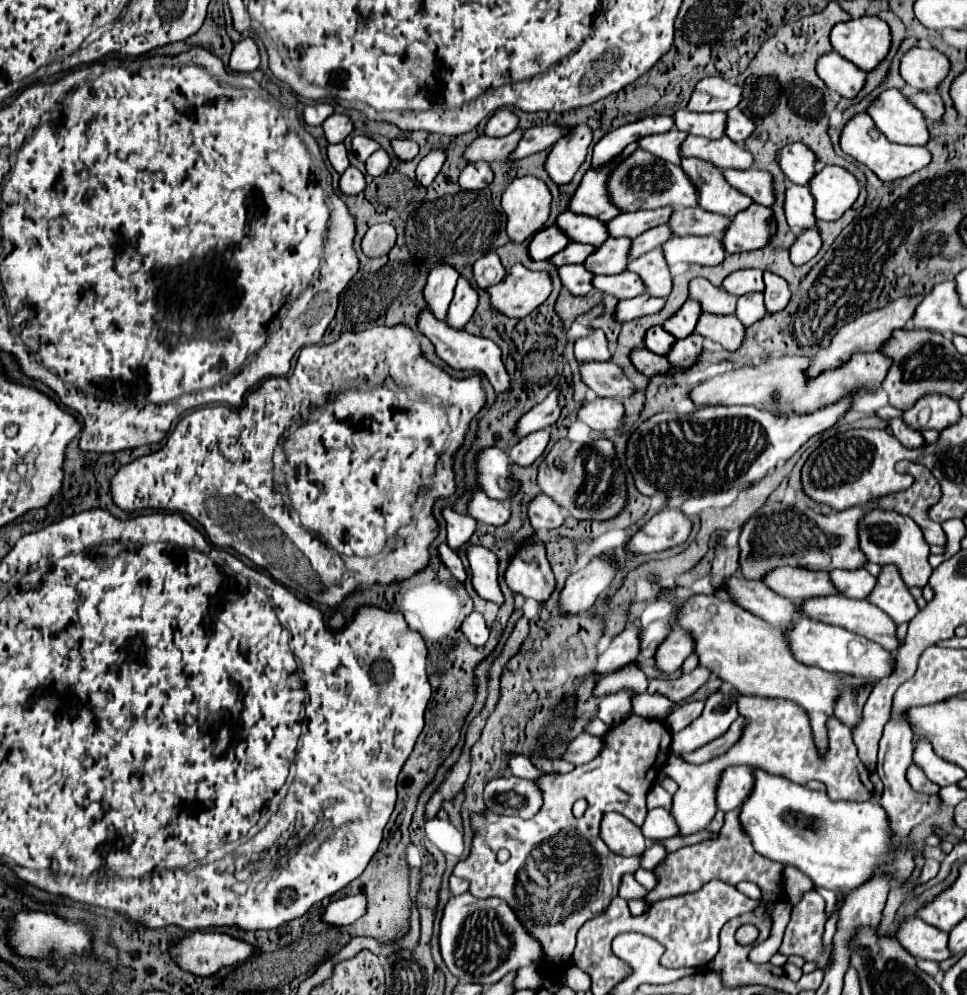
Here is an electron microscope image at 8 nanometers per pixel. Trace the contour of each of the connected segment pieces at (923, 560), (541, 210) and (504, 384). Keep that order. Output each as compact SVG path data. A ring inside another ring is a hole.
M867 511L863 523L859 523L859 543L871 563L895 565L907 587L925 587L929 583L933 573L929 565L929 545L911 517L893 511Z
M533 175L515 179L501 199L507 215L507 235L517 243L535 235L549 219L551 201L551 191L543 179Z
M423 311L423 315L419 315L419 331L431 339L431 343L435 345L437 355L445 363L449 363L453 369L465 369L465 371L483 373L491 381L491 385L493 385L493 389L497 393L511 391L511 381L509 381L509 375L507 375L505 365L501 361L501 349L491 339L487 339L487 337L475 337L475 335L469 335L467 331L447 327L445 321L435 319L429 311Z

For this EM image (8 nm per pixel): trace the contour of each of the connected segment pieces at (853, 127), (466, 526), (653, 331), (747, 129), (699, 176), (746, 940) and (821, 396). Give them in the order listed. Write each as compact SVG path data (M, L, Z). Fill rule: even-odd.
M867 113L853 117L845 125L845 129L841 133L841 149L847 155L851 155L855 161L859 161L861 165L869 167L883 183L893 183L897 179L909 177L911 173L915 173L931 163L931 153L927 151L927 147L903 147L903 145L887 141L887 137L875 127L873 119Z
M443 509L443 519L447 521L447 545L451 549L459 549L469 543L471 535L477 529L477 521L469 515L459 515L453 509Z
M651 327L647 331L647 339L645 339L645 347L657 355L667 355L671 351L671 347L675 345L675 337L667 335L667 331L663 327Z
M731 109L729 113L729 119L727 119L727 131L725 135L731 139L731 141L745 141L753 131L755 131L755 123L741 111L741 109Z
M685 157L681 167L687 171L687 175L691 175L695 187L699 187L699 205L703 209L735 217L753 203L751 197L731 187L725 181L723 171L713 163L707 163L697 157Z
M741 925L735 933L735 941L739 945L753 945L759 937L759 929L755 925Z
M883 353L879 355L853 355L843 367L835 371L825 371L819 375L819 379L803 379L803 367L807 367L809 359L803 357L767 357L759 367L743 367L725 375L717 375L699 387L693 389L691 399L697 405L771 405L773 413L781 413L783 407L791 407L793 411L815 411L817 407L823 407L827 403L835 403L835 399L841 399L843 395L865 389L875 391L881 387L881 381L885 379L891 359ZM779 391L779 403L771 399L771 395Z

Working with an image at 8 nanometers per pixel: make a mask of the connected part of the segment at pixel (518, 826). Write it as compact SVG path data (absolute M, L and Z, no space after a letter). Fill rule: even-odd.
M631 715L629 719L625 719L623 723L619 723L619 727L613 727L611 733L605 739L607 739L607 747L601 751L599 759L593 759L591 763L585 763L581 767L575 767L567 775L547 775L547 777L537 779L537 783L539 783L539 787L543 791L543 807L541 807L541 811L533 819L523 821L519 817L499 817L499 821L489 823L487 817L485 817L485 813L471 815L471 825L473 825L473 831L475 831L471 855L465 861L459 861L457 867L455 867L455 875L457 877L463 877L463 879L467 879L471 883L471 889L469 891L475 897L481 897L481 899L499 897L499 899L507 901L515 911L519 911L517 909L519 903L525 909L531 909L531 889L529 889L529 885L525 881L527 875L523 875L523 871L527 869L527 859L531 859L531 851L535 849L535 845L543 843L543 839L551 839L549 843L553 843L553 849L543 849L543 851L535 853L535 857L533 857L535 859L535 867L539 871L543 871L547 879L551 879L551 887L561 885L561 893L557 893L557 895L561 899L561 905L565 905L567 909L571 905L571 913L567 917L563 917L563 911L561 911L557 923L545 923L545 925L541 925L539 921L547 921L549 909L531 909L531 911L527 911L527 915L525 913L519 915L519 919L525 923L525 927L543 943L543 949L545 949L545 971L547 973L553 971L553 959L555 957L569 957L573 953L573 949L575 949L575 937L577 937L579 927L587 919L591 919L591 917L595 917L595 915L599 915L599 913L603 913L607 909L607 905L611 903L611 899L619 891L619 883L621 883L623 873L635 873L641 867L641 855L621 857L621 855L611 853L607 849L607 845L599 837L599 825L601 825L603 815L612 811L624 815L638 827L643 825L645 815L647 815L647 807L645 807L647 791L651 789L651 785L655 783L659 771L663 769L663 763L667 761L669 747L671 747L671 733L669 733L669 729L661 721L649 721L649 719L643 719L639 715ZM577 799L585 799L587 805L589 805L587 811L585 811L585 815L581 819L577 819L571 813L573 803ZM499 849L507 849L509 851L509 861L505 861L505 863L499 863L497 861L497 851ZM529 913L533 913L537 919L533 921L529 917Z

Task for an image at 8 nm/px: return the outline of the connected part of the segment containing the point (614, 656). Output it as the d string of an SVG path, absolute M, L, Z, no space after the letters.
M625 627L623 633L619 633L611 647L601 653L597 659L595 675L599 679L600 676L611 674L617 669L635 661L637 655L641 653L641 629L639 627Z

